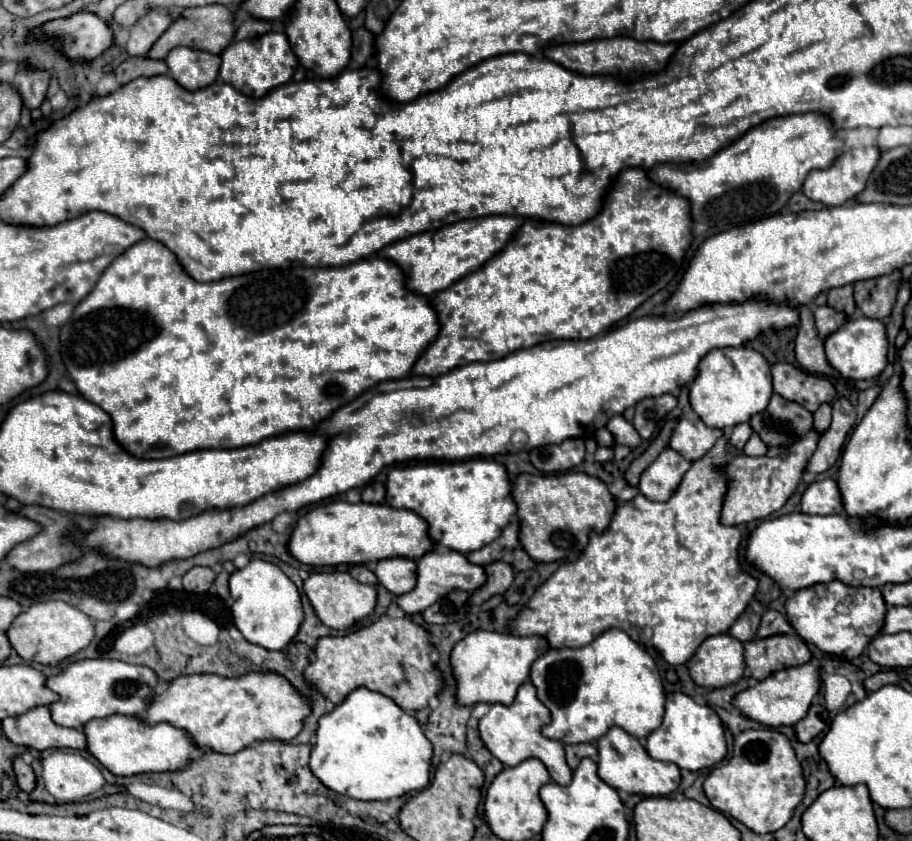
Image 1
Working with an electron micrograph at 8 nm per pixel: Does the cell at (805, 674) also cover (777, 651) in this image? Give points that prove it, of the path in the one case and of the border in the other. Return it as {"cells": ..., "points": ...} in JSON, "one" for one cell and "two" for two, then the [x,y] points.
{"cells":"two","points":[[755,682],[764,681],[769,675],[777,671],[813,661]]}

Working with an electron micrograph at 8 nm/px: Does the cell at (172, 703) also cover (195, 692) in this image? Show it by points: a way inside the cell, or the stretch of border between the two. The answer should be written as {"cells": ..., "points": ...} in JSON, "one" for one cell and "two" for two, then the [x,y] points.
{"cells":"one","points":[[183,696]]}

